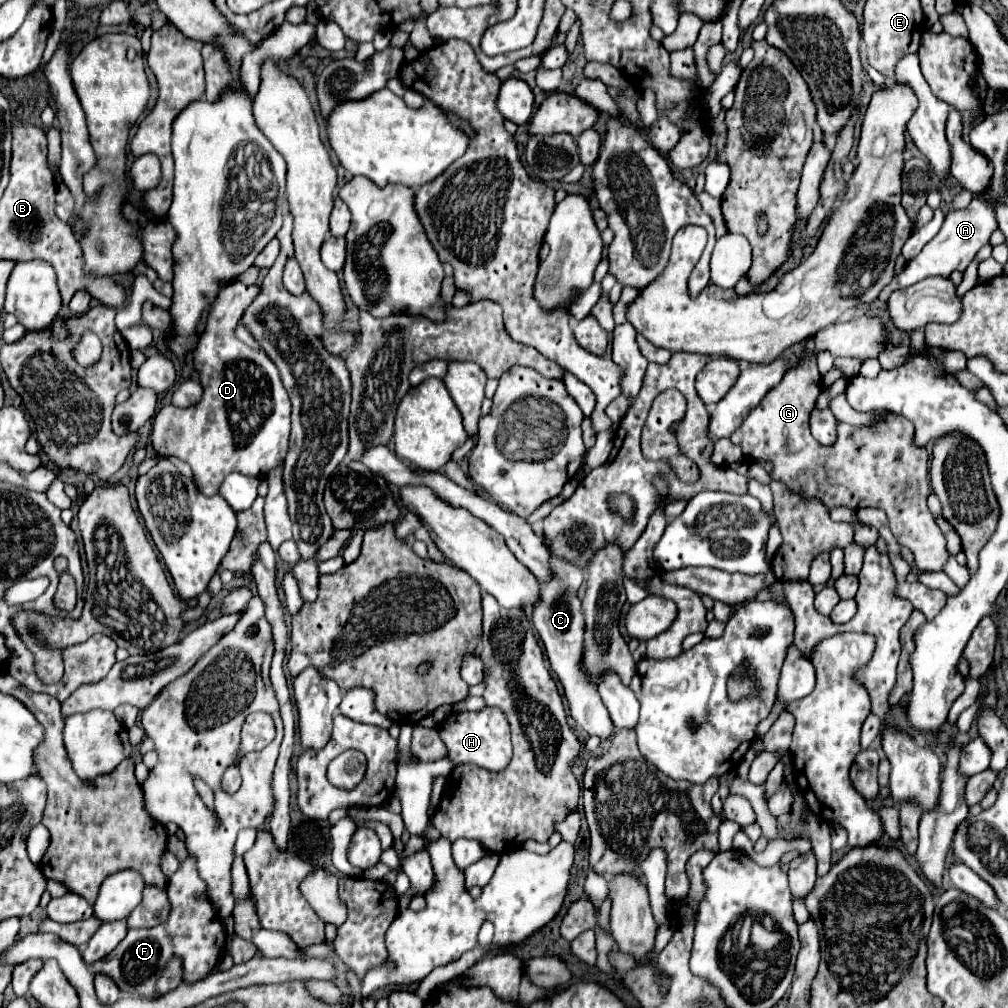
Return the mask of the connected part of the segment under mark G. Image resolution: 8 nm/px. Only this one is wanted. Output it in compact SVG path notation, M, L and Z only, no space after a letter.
M814 356L800 360L797 367L784 374L782 382L764 396L764 400L748 414L742 426L730 436L732 444L742 448L744 460L752 460L762 466L770 464L772 480L786 484L790 492L802 498L820 500L828 510L836 506L846 506L850 510L860 510L860 508L884 510L894 538L898 540L900 546L906 546L912 550L918 570L940 572L948 562L950 552L946 548L946 538L928 508L928 496L932 494L930 474L928 474L928 452L924 446L918 446L914 442L914 424L894 414L884 414L870 426L852 426L852 424L838 422L836 442L832 446L822 446L810 434L809 426L811 411L821 392L820 384L813 379L817 376L817 361Z

